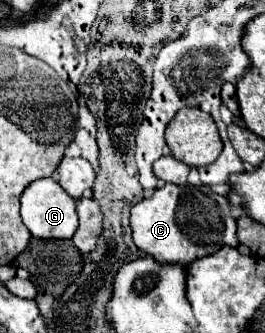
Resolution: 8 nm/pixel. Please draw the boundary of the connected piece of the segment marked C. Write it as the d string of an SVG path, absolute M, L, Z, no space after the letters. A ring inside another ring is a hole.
M163 185L131 209L133 241L141 253L155 257L159 263L185 263L215 253L223 245L239 247L235 235L237 221L231 215L231 205L223 195L217 195L207 185Z

